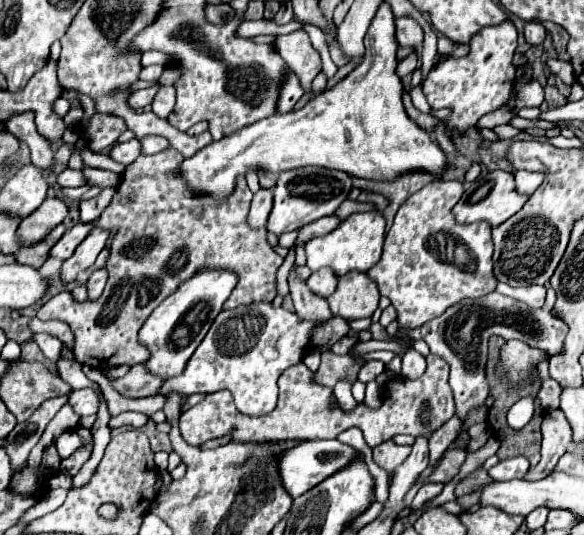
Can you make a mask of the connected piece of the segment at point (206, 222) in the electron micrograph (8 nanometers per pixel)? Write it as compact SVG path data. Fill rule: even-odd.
M168 147L156 155L140 155L128 165L110 205L98 219L100 227L114 229L114 223L118 227L106 265L110 277L100 299L78 303L70 293L58 293L38 309L36 317L40 321L60 319L70 325L76 337L72 353L82 365L104 371L118 365L132 367L146 363L150 351L138 341L140 327L200 267L222 267L238 273L238 285L224 309L252 301L272 301L276 297L276 271L284 257L268 245L266 229L254 231L246 223L252 201L246 179L238 179L234 195L226 199L194 195L194 191L186 191L186 183L178 175L182 159L180 151Z

